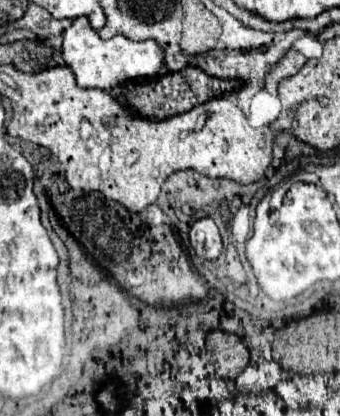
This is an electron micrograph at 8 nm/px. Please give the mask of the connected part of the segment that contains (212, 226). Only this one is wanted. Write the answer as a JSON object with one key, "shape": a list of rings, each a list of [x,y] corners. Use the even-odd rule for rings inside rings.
{"shape":[[[201,218],[191,226],[189,242],[197,252],[197,256],[205,260],[215,260],[223,250],[219,228],[211,218]]]}

